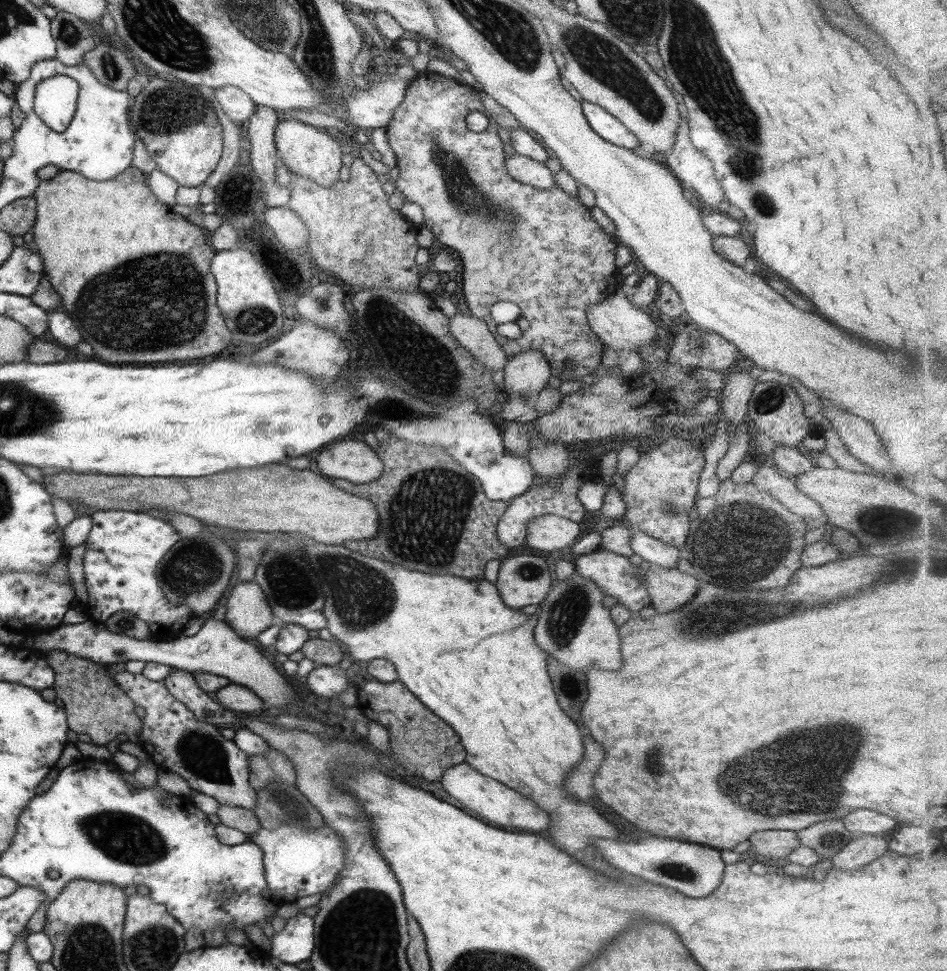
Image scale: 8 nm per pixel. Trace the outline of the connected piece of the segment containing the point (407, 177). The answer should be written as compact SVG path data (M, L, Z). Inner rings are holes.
M419 72L419 74L410 80L407 90L404 92L402 101L395 109L391 120L387 123L385 131L391 150L396 156L396 165L399 168L398 177L396 181L392 182L395 187L395 191L401 194L405 201L413 202L417 206L421 207L423 225L431 231L434 238L441 244L448 246L451 250L455 250L461 260L462 274L461 274L461 290L463 292L463 298L469 314L477 320L482 320L489 333L495 336L495 341L499 344L501 351L505 354L507 360L511 357L523 353L523 351L535 350L541 352L543 359L547 361L551 369L551 376L559 378L562 382L577 380L581 382L583 376L587 376L593 372L598 372L597 367L601 363L601 357L603 356L604 345L597 339L597 336L591 332L587 324L586 308L590 304L599 304L602 300L605 300L609 296L613 296L620 289L619 279L617 278L618 267L613 266L613 258L615 258L616 243L613 236L605 234L589 215L589 209L581 205L579 200L569 197L562 189L557 185L550 186L548 190L539 190L538 188L521 184L516 180L513 180L506 171L504 163L505 154L503 153L503 145L499 136L497 135L496 123L489 119L489 123L483 132L475 133L467 129L465 125L465 116L470 112L477 111L485 114L486 110L481 102L481 99L477 97L476 91L457 81L450 78L441 77L431 72ZM507 301L513 302L519 306L521 310L520 316L527 319L529 327L525 332L522 332L522 336L516 340L507 340L505 338L496 336L496 324L493 324L493 320L489 316L489 307L495 302ZM565 362L571 362L569 372L565 371Z

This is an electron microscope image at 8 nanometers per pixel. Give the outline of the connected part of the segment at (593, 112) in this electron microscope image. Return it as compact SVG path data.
M583 99L580 105L589 128L597 137L623 148L631 150L634 148L635 137L614 116L605 112L600 106Z

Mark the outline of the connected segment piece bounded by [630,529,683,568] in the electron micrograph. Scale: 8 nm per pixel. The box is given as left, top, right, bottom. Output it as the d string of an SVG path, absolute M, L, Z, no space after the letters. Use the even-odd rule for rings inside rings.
M633 529L630 545L634 554L656 568L674 568L677 560L683 556L683 552L677 547L647 536L639 530Z

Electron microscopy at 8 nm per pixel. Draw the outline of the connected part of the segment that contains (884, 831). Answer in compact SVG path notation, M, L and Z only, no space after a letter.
M855 810L841 820L844 828L854 836L871 834L877 837L888 837L899 826L895 819L871 810Z

